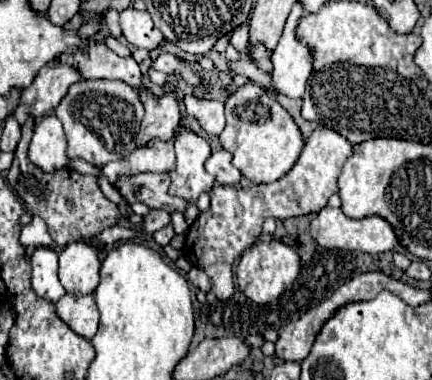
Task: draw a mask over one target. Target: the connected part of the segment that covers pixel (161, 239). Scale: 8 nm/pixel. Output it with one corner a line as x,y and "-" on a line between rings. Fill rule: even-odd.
170,223
168,226
164,227
161,230
156,231
153,234
153,238
160,246
164,247
169,245
171,239
174,237
175,232
172,224

